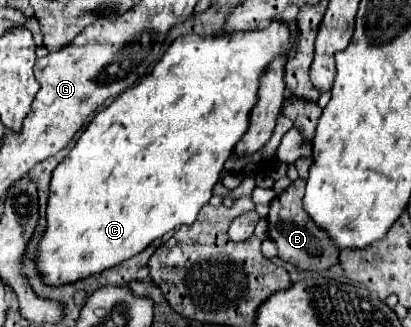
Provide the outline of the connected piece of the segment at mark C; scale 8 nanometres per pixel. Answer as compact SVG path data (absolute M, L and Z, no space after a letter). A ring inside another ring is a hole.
M271 20L271 24L261 32L233 32L233 34L211 34L211 36L181 36L173 40L173 44L167 48L163 58L155 64L155 68L133 88L127 88L123 94L115 98L113 104L109 104L105 110L93 116L85 132L79 136L77 144L71 148L67 158L53 170L51 186L49 186L49 202L47 202L47 228L43 232L43 238L39 240L39 246L35 250L35 266L41 274L41 282L47 286L63 286L73 284L77 280L83 280L87 276L99 274L107 268L113 268L135 254L143 252L153 240L161 238L163 234L175 230L183 224L193 224L199 210L209 202L213 196L213 186L219 180L219 174L223 170L225 160L229 158L235 144L241 140L241 136L247 132L249 126L249 112L253 110L257 102L257 88L259 88L259 76L265 72L271 60L275 60L279 54L289 54L289 50L295 46L291 30L287 22Z

